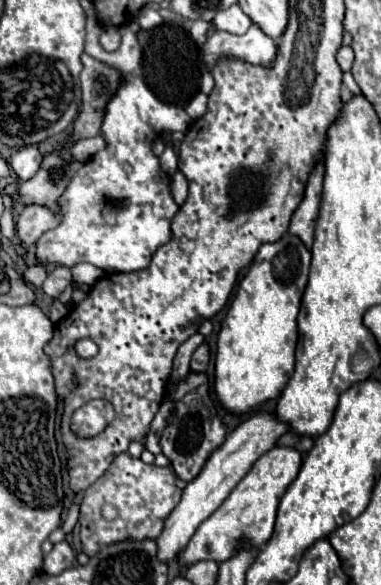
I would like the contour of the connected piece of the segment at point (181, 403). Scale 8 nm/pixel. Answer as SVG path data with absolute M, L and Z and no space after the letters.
M190 371L186 375L186 379L174 383L172 391L166 391L166 397L172 401L174 409L172 409L170 417L166 419L168 425L162 433L160 445L162 445L162 453L170 459L174 473L184 481L192 481L200 473L200 469L202 469L204 461L208 459L208 455L226 437L226 425L218 417L208 389L210 389L208 375Z

